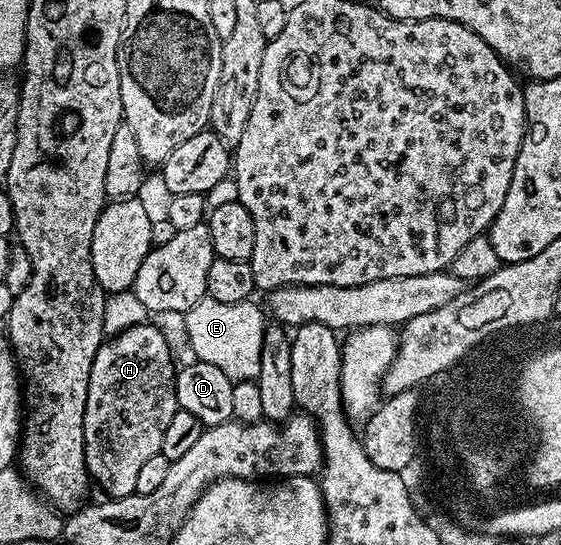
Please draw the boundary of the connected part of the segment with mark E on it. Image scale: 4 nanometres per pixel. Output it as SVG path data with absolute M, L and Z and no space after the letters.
M207 297L199 299L183 316L184 331L197 360L201 363L218 365L226 377L233 381L258 377L262 361L262 341L266 326L265 312L256 301L246 303L223 303Z

